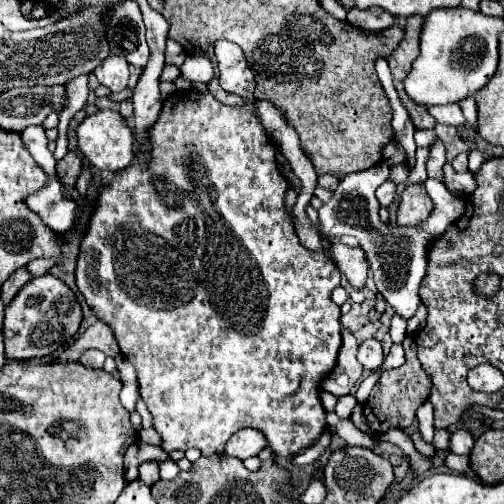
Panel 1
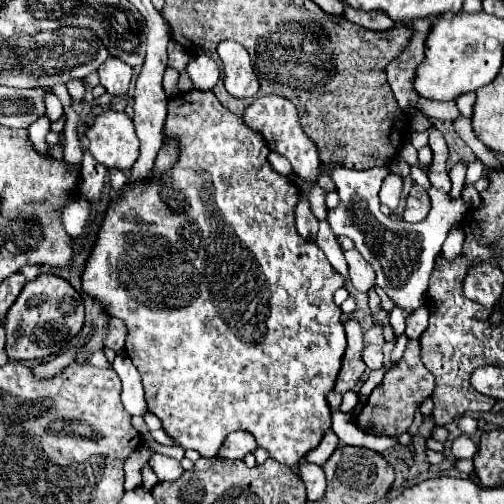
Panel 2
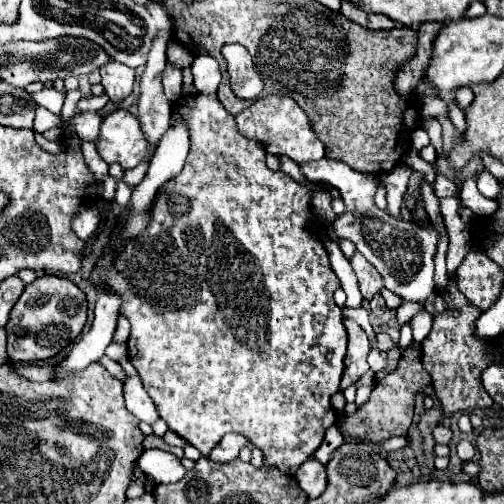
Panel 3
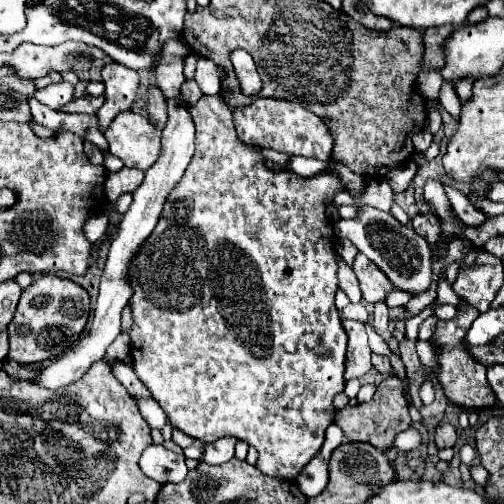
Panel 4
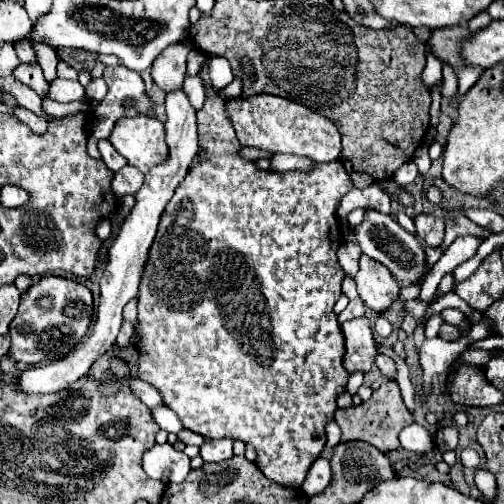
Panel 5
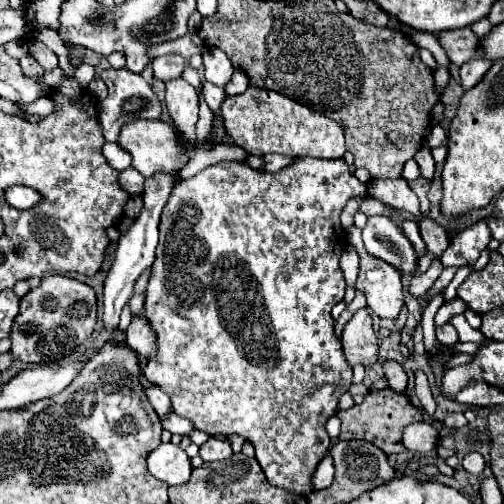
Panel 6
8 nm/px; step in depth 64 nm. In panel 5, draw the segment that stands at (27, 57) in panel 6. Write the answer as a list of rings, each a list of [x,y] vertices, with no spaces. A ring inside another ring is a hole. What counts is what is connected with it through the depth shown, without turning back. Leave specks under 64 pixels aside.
[[[20,64],[16,68],[16,78],[20,78],[24,84],[28,84],[30,88],[34,88],[42,98],[48,94],[48,80],[42,74],[42,68],[38,64]]]

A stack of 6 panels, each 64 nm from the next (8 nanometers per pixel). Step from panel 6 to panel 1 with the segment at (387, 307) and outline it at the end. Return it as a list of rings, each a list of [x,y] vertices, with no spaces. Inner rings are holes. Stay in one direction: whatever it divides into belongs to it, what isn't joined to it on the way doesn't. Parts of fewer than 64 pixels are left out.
[[[338,240],[332,242],[332,258],[338,270],[348,278],[352,288],[362,290],[368,280],[368,262],[360,248],[348,248]]]

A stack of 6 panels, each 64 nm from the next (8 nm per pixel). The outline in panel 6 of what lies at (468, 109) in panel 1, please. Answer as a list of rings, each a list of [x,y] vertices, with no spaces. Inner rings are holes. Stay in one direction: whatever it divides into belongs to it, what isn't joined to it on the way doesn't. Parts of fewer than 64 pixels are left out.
[[[476,56],[472,60],[468,60],[466,64],[460,66],[460,78],[462,78],[462,88],[470,90],[474,88],[482,76],[488,72],[488,68],[492,66],[492,60],[484,58],[484,56]]]

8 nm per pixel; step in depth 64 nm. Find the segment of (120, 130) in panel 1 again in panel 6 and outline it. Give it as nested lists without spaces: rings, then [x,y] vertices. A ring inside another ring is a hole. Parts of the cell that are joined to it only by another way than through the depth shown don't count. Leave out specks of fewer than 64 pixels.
[[[136,120],[132,124],[126,124],[118,144],[132,154],[132,166],[146,178],[154,176],[156,172],[162,172],[162,174],[178,172],[196,154],[196,144],[184,144],[176,128],[162,120]]]

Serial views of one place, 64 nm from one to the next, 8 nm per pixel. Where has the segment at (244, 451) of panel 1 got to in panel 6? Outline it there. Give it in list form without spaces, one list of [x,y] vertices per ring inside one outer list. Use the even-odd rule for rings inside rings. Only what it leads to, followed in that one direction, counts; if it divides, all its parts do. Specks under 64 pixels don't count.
[[[210,438],[206,444],[200,446],[200,456],[204,462],[216,462],[216,460],[226,460],[228,456],[232,456],[232,448],[230,448],[230,442],[228,440],[216,440],[216,438]]]

